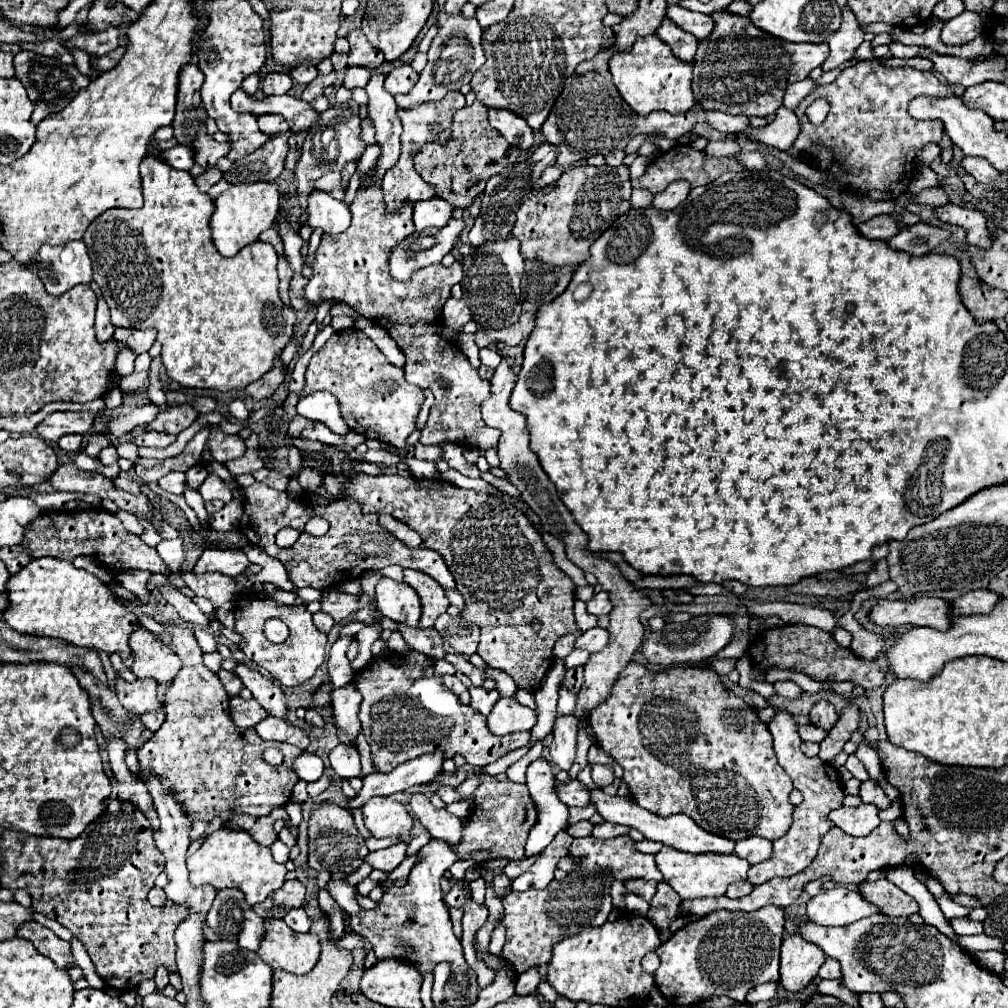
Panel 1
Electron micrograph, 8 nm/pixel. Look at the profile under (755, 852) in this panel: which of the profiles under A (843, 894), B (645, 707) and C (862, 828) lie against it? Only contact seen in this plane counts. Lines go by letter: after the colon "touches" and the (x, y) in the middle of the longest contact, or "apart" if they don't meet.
A: apart
B: touches (755, 834)
C: apart

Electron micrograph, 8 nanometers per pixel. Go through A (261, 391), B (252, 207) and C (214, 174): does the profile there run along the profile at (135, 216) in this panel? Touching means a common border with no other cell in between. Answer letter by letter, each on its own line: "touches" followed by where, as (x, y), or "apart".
A: touches (265, 372)
B: touches (213, 241)
C: touches (198, 187)

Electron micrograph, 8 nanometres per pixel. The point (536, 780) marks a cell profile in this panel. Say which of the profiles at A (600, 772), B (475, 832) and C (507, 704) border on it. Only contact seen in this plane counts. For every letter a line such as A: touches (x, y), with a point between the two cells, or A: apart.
A: apart
B: touches (536, 818)
C: apart

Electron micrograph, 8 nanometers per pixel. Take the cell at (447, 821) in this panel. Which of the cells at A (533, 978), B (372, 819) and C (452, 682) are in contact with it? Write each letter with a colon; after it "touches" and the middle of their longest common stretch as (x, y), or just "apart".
A: apart
B: touches (409, 811)
C: apart

